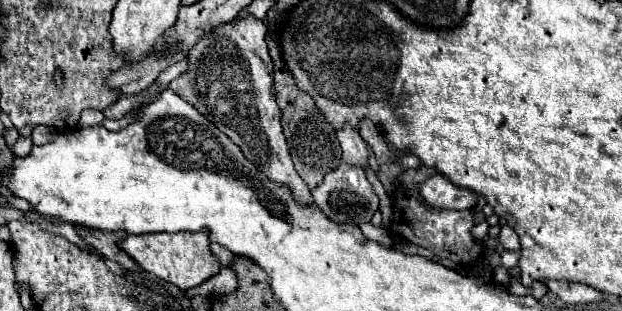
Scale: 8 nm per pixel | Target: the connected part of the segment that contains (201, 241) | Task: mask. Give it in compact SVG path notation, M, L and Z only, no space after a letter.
M201 229L197 233L147 233L147 235L129 235L119 243L125 253L129 253L149 275L155 275L179 289L191 289L219 273L219 259L211 253L209 231Z

